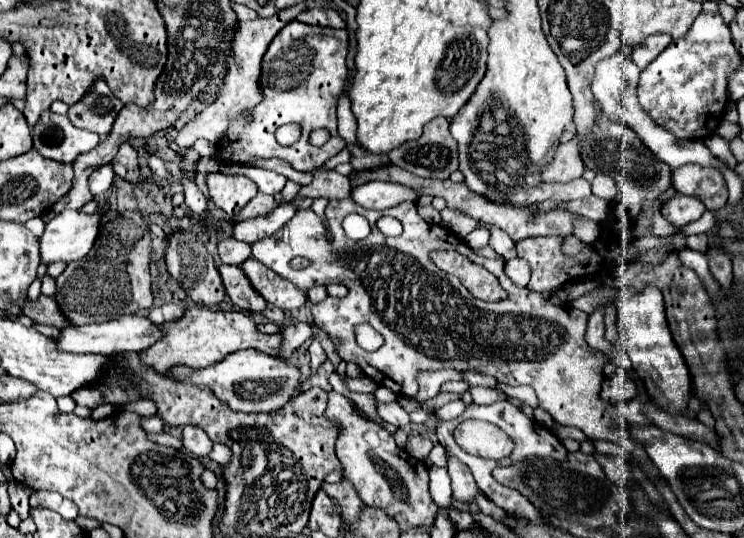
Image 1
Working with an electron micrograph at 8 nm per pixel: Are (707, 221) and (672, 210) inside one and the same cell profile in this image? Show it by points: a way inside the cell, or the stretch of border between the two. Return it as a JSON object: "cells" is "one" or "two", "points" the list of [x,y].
{"cells":"two","points":[[682,230],[682,228],[685,227],[685,225],[689,225],[689,223],[697,221],[706,212],[706,210]]}

